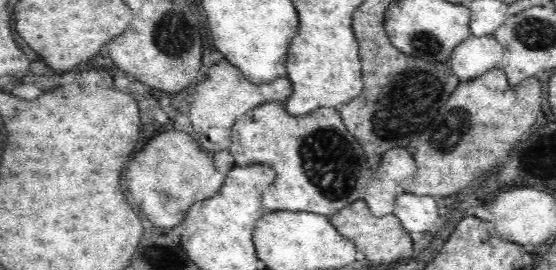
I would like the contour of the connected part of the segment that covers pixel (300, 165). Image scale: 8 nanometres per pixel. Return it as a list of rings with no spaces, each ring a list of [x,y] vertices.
[[[267,102],[239,116],[230,131],[228,152],[233,156],[236,167],[265,165],[276,172],[275,181],[263,194],[263,214],[277,211],[316,213],[330,218],[340,209],[362,199],[370,184],[371,169],[361,145],[342,122],[336,108],[319,108],[302,116],[287,113],[283,103]]]

